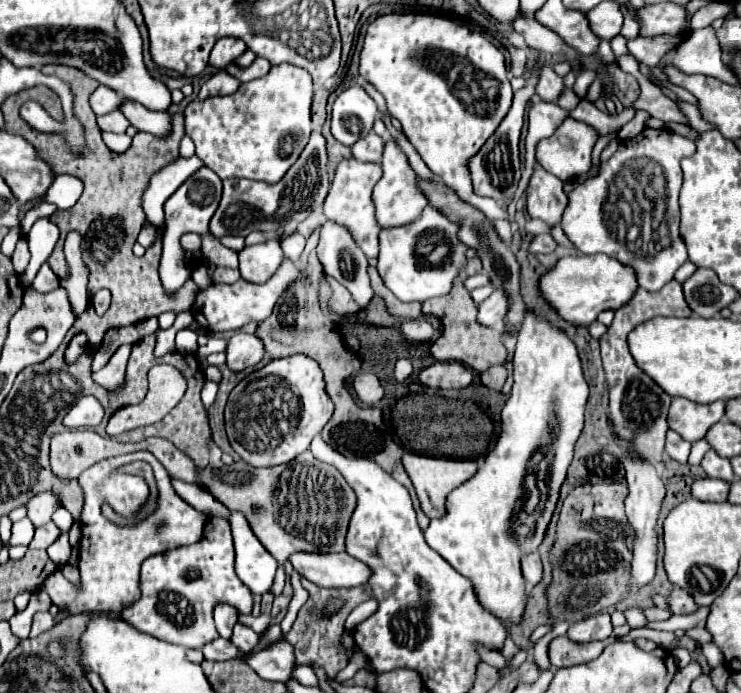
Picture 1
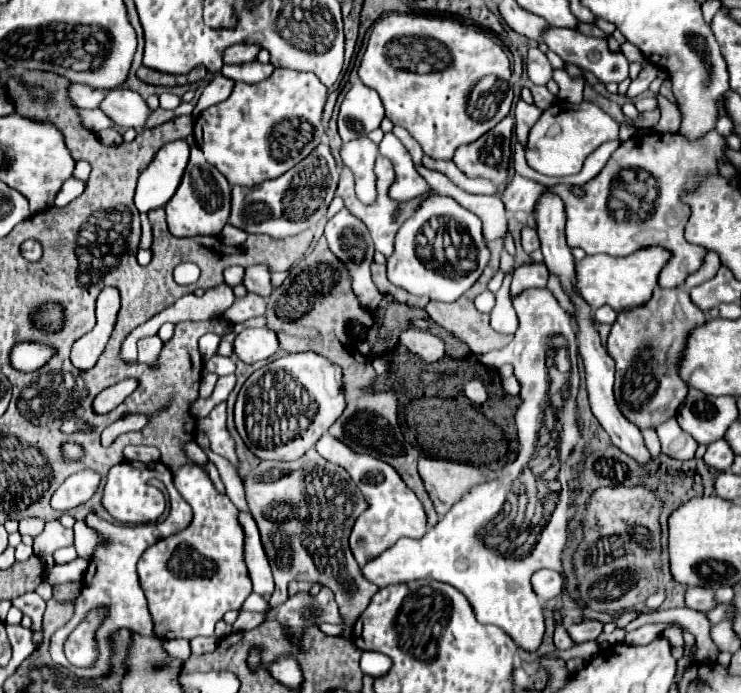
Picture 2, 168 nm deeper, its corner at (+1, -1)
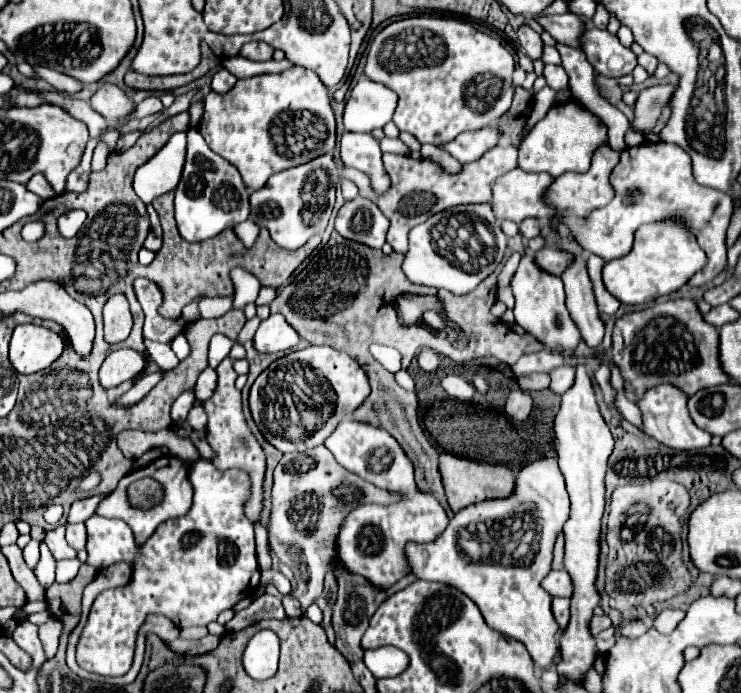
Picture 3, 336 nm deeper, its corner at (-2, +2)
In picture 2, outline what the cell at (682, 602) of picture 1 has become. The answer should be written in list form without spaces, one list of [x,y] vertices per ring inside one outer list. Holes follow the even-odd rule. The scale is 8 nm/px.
[[[688,587],[684,593],[684,601],[686,601],[688,609],[700,611],[700,613],[714,609],[714,605],[716,605],[714,593],[710,589],[704,589],[704,587]]]

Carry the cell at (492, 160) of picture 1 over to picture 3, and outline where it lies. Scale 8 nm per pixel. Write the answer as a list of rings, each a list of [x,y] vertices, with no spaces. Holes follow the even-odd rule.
[[[481,128],[477,132],[461,132],[461,136],[457,136],[457,140],[451,140],[447,144],[441,144],[441,150],[449,152],[453,158],[457,158],[461,164],[465,162],[473,162],[477,158],[481,158],[481,154],[485,154],[489,148],[497,146],[501,140],[501,134],[497,132],[497,128]]]

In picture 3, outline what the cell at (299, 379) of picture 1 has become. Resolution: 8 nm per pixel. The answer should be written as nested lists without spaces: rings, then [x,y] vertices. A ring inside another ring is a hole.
[[[307,346],[275,360],[251,386],[251,412],[263,436],[281,452],[305,452],[327,440],[337,424],[371,394],[365,370],[331,346]]]

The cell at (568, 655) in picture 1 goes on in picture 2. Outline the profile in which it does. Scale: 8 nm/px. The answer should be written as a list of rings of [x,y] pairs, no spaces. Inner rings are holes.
[[[562,625],[556,627],[556,633],[554,633],[554,645],[556,649],[570,649],[574,647],[574,641],[570,639],[570,635],[566,633],[566,629]]]

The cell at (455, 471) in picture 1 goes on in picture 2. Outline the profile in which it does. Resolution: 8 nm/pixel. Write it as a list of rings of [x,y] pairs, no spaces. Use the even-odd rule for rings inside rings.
[[[418,459],[418,473],[424,481],[434,509],[440,517],[474,485],[494,479],[494,471],[488,467],[474,467],[468,463],[456,463],[446,459]]]

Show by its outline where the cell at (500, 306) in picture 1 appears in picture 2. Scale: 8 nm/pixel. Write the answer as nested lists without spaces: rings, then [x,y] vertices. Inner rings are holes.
[[[542,263],[516,267],[514,279],[510,285],[510,299],[518,297],[522,291],[532,289],[532,287],[546,287],[546,281],[548,281],[548,269]]]

